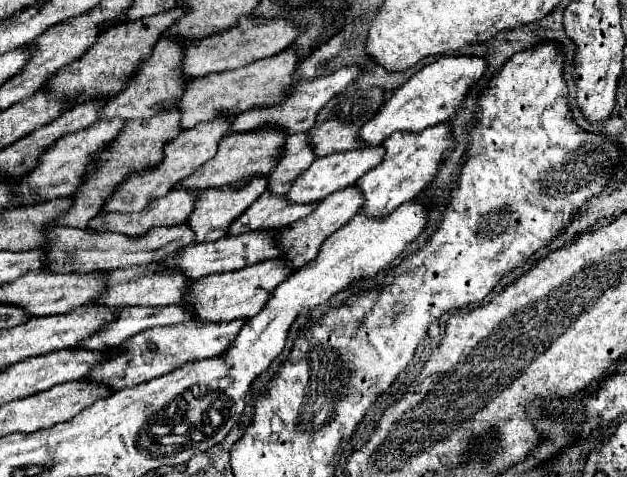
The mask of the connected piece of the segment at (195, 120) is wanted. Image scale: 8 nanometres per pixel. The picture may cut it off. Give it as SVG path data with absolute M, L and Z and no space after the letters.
M287 49L275 57L267 57L263 61L253 61L251 65L223 71L223 73L211 73L205 77L197 77L187 81L183 97L175 103L175 107L181 111L181 129L193 129L195 125L203 121L213 121L217 113L225 115L239 115L253 107L269 105L271 101L279 101L283 97L283 89L291 85L291 77L297 71L297 55L293 49Z

